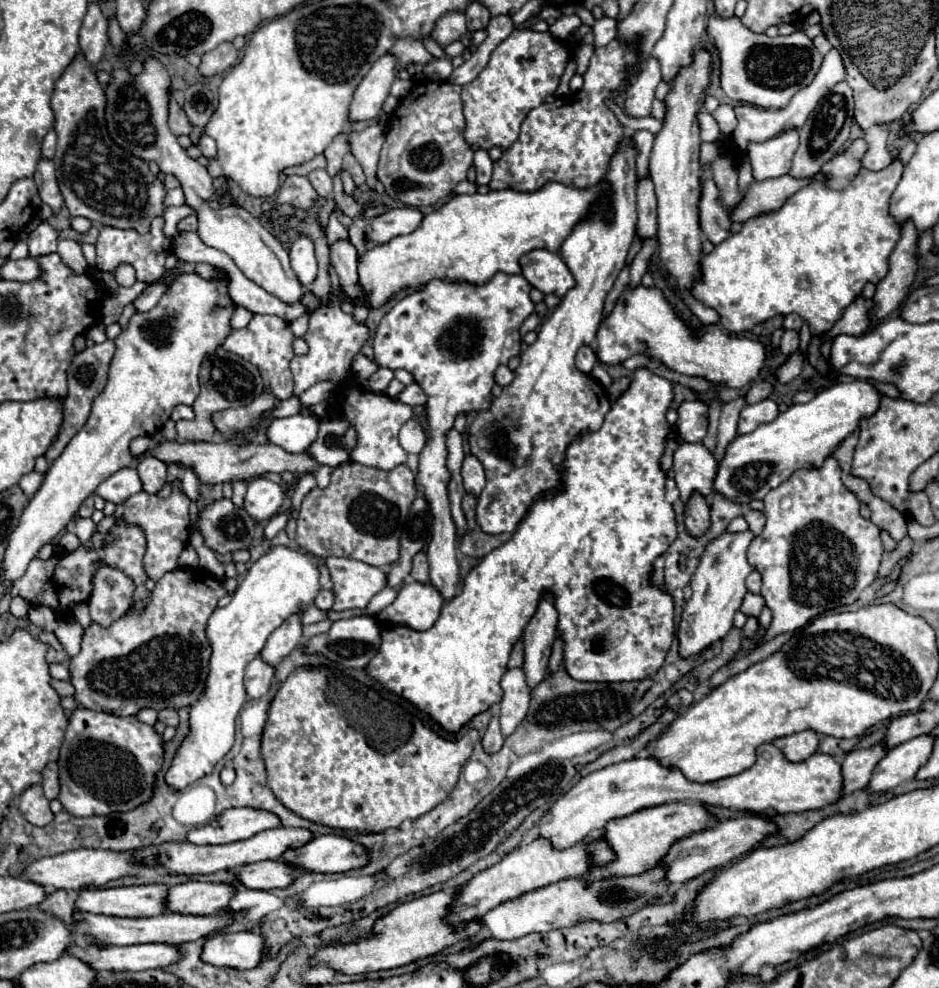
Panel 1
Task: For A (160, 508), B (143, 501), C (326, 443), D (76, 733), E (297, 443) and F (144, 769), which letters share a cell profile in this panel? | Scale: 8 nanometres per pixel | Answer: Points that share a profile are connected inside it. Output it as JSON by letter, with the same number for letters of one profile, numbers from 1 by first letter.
{"A":1,"B":1,"C":2,"D":3,"E":4,"F":3}

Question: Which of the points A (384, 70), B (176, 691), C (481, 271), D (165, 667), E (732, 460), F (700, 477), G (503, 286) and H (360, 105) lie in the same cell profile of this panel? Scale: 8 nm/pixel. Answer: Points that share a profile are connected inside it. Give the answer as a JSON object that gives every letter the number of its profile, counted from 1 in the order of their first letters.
{"A":1,"B":2,"C":3,"D":2,"E":4,"F":5,"G":6,"H":1}

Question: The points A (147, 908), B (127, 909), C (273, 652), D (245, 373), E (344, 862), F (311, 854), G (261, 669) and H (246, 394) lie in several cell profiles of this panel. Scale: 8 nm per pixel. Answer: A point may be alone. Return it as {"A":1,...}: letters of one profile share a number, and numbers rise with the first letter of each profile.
{"A":1,"B":1,"C":2,"D":3,"E":4,"F":4,"G":5,"H":3}

